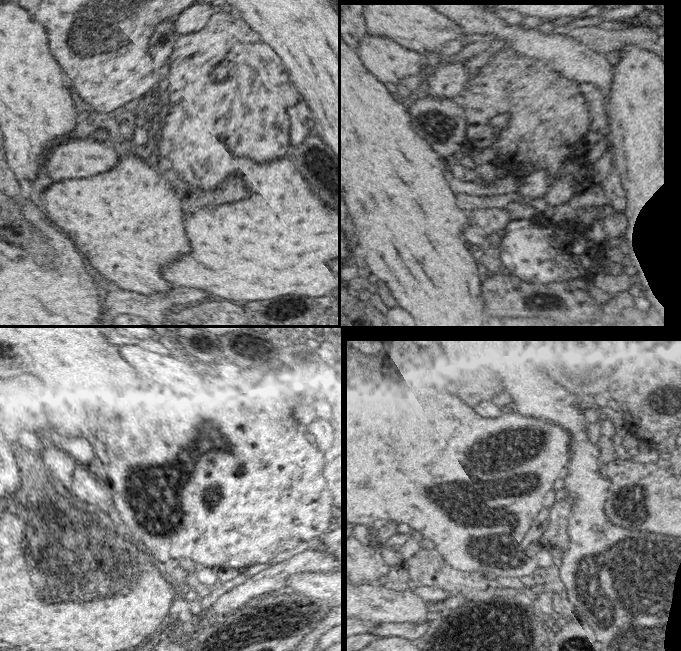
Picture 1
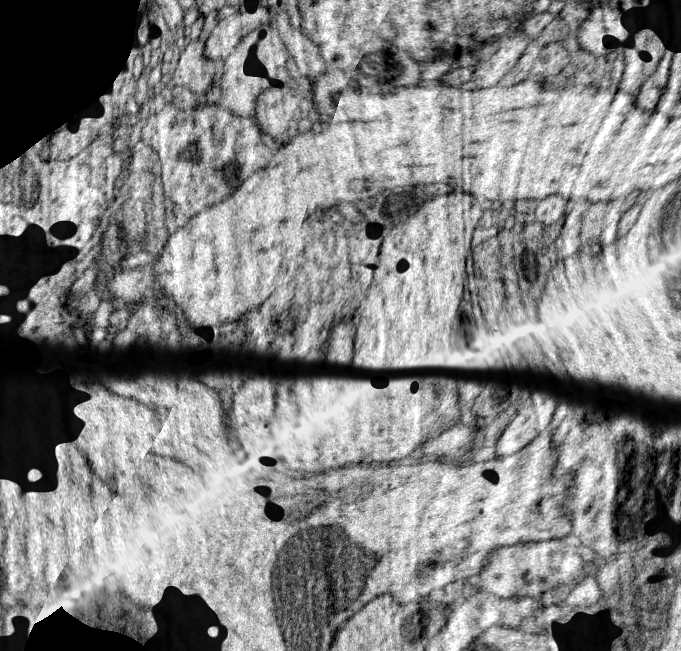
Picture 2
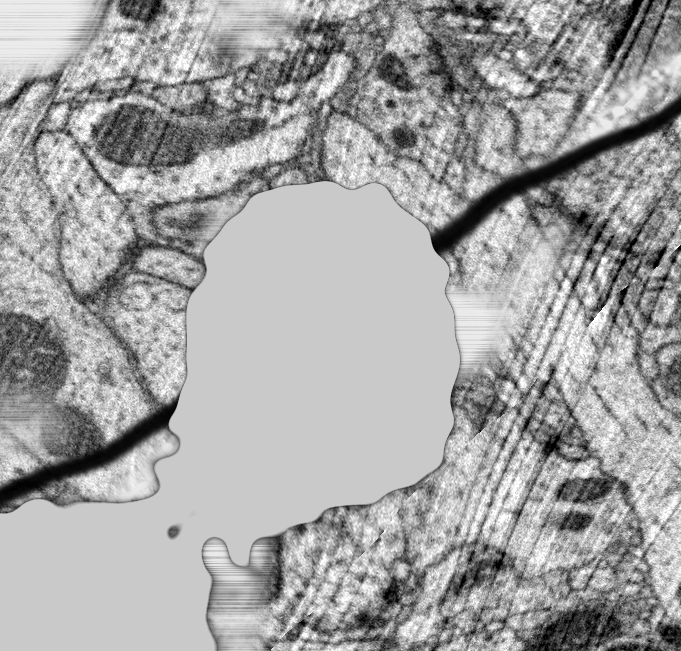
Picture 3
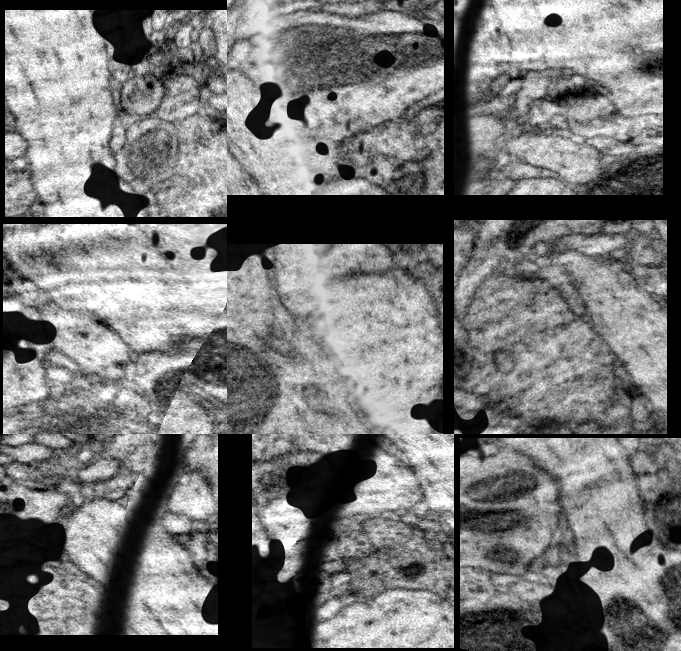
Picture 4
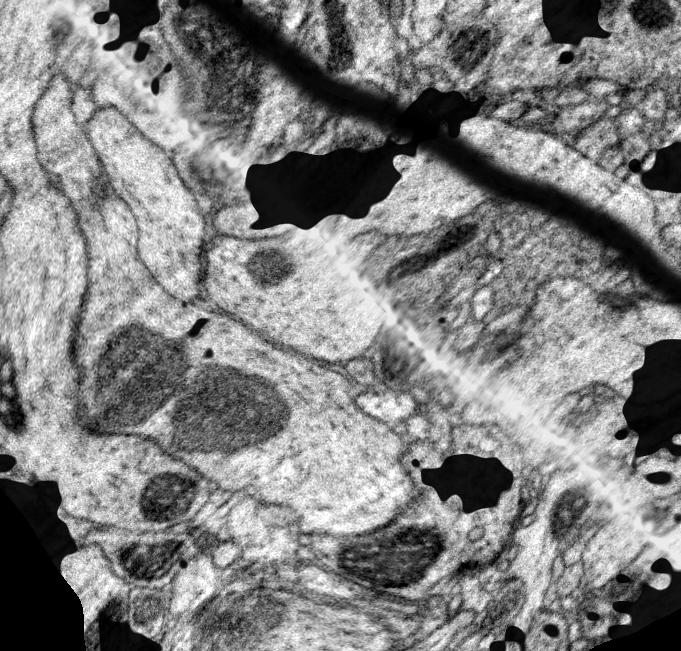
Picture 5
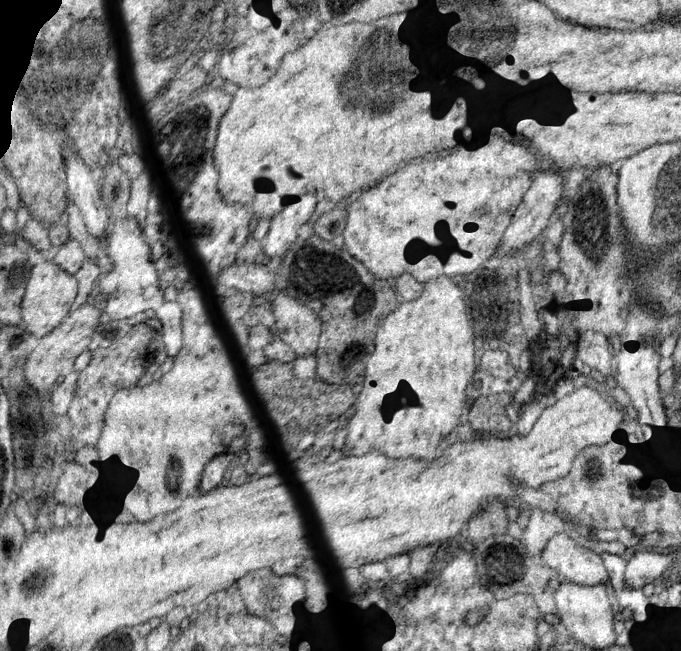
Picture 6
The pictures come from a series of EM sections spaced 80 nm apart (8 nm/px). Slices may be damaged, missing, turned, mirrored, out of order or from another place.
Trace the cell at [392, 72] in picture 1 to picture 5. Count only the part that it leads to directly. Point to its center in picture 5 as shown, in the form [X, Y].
[430, 3]

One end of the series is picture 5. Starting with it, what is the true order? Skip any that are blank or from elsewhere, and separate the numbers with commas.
5, 6, 3, 4, 2, 1

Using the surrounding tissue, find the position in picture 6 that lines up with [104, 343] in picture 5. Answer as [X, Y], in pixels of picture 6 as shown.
[508, 32]

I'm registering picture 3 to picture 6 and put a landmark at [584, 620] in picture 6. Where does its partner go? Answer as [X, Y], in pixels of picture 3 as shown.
[563, 116]

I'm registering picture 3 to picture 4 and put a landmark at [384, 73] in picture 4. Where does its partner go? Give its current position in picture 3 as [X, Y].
[203, 156]

